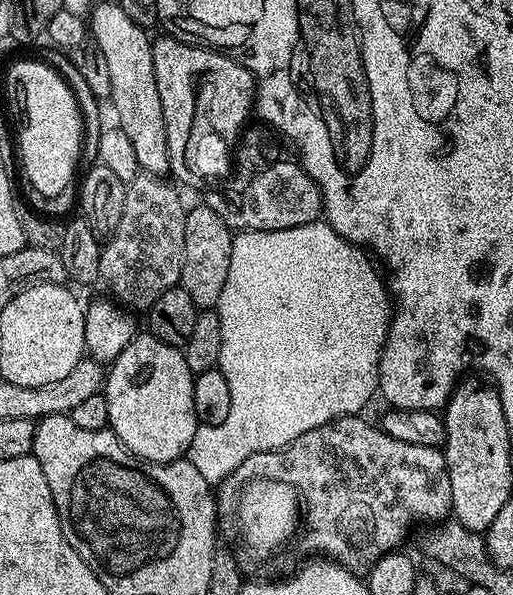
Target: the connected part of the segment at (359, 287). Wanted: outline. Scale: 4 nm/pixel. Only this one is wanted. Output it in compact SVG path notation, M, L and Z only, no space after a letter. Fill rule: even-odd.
M317 220L310 224L302 224L298 228L282 228L281 230L242 230L233 237L230 252L230 273L226 276L226 285L222 287L222 296L216 301L214 309L222 320L222 352L218 369L226 376L226 384L230 384L230 413L226 420L217 426L197 425L194 440L190 440L190 448L186 461L198 468L202 480L209 484L222 484L246 460L246 456L254 456L254 452L277 450L302 436L302 432L310 432L336 418L347 418L361 413L360 410L377 393L380 384L380 354L384 350L384 341L388 339L388 326L392 323L394 303L385 279L376 271L377 263L367 258L365 251L348 242L327 221Z

